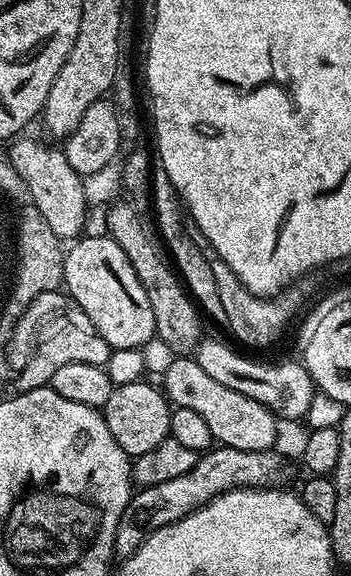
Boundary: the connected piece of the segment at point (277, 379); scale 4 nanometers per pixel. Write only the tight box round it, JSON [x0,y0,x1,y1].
[192,339,316,421]

